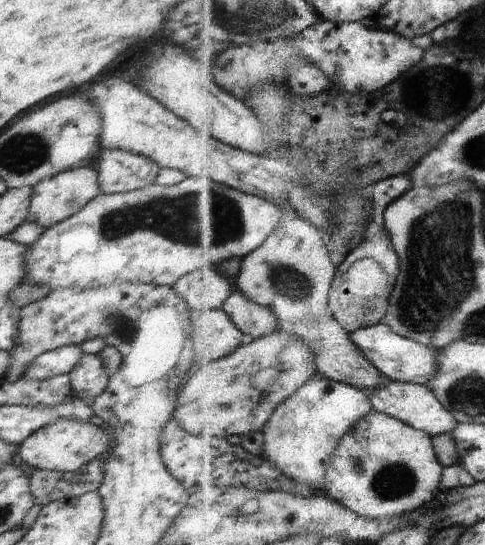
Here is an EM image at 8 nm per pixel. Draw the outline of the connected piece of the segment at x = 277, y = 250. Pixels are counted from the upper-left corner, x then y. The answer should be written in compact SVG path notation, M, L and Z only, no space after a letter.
M285 212L283 225L270 239L237 262L233 279L236 288L245 295L273 308L281 327L305 339L316 354L319 374L370 392L386 386L391 379L365 355L345 325L334 316L330 293L334 290L339 266L315 224L295 216L294 212Z

